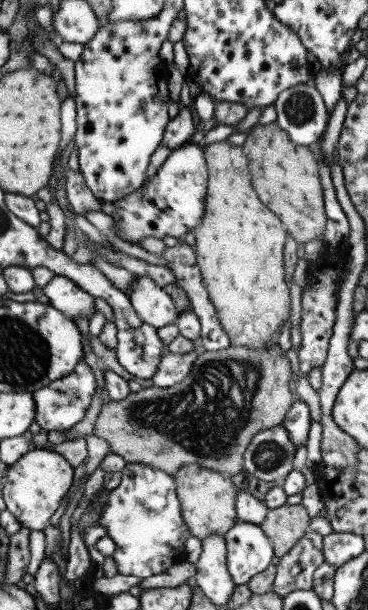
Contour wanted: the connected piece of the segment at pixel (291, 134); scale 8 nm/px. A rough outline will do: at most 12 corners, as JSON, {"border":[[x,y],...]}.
{"border":[[312,84],[283,90],[274,122],[293,144],[309,147],[329,115]]}

